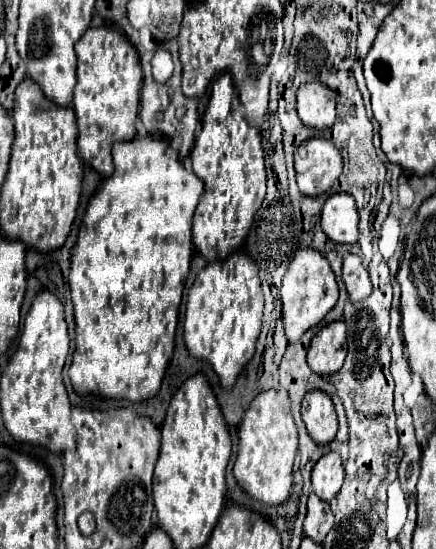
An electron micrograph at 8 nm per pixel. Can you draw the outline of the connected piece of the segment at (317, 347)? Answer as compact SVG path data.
M333 321L323 327L311 341L307 363L317 375L333 375L345 361L345 323Z

